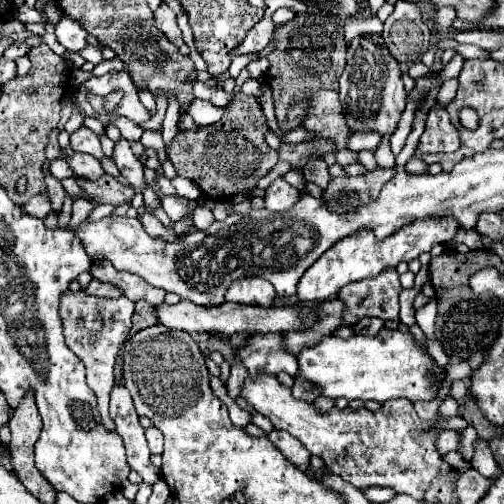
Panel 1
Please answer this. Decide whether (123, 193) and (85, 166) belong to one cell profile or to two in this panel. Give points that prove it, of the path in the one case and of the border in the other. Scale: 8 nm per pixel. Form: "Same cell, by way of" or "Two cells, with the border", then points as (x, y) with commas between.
Two cells, with the border (74, 176), (88, 178), (89, 180), (96, 180), (99, 179), (104, 173)

